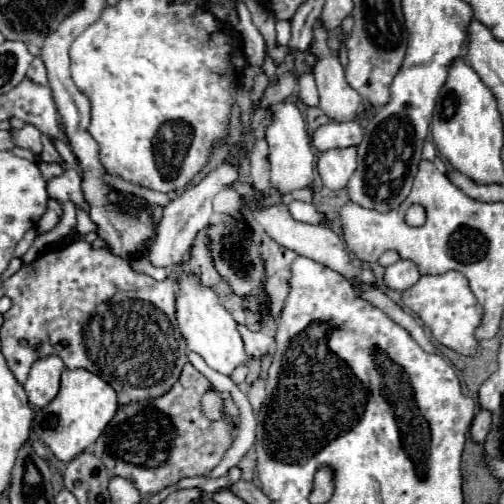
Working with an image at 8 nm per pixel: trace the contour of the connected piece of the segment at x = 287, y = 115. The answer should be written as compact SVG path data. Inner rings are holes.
M281 101L269 105L267 111L271 113L271 123L265 129L265 139L269 143L269 163L271 163L271 185L277 187L283 195L295 189L313 185L313 149L309 143L309 135L305 129L303 115L291 101Z

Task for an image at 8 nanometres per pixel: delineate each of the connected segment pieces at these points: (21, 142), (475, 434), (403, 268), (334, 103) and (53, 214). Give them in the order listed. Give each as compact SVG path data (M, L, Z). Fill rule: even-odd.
M25 125L25 127L19 129L19 131L13 129L13 139L15 139L15 145L17 145L17 147L29 149L29 151L35 153L35 155L41 155L41 151L43 151L41 131L35 129L33 125Z
M479 411L471 423L471 429L469 429L469 439L473 443L483 443L487 433L491 429L491 413L489 411Z
M399 259L397 263L393 263L385 269L385 283L387 283L387 287L391 287L395 291L405 291L411 285L415 285L415 281L419 281L417 271L419 269L413 261Z
M317 17L313 23L313 39L309 45L309 51L315 55L315 65L311 67L311 73L315 77L317 83L317 91L319 91L319 109L323 109L327 113L327 117L331 117L333 121L341 123L341 121L353 121L357 117L357 109L361 107L361 97L355 89L351 89L345 81L345 71L339 63L339 59L331 53L329 45L327 45L327 29L323 27L323 21Z
M51 199L49 205L47 205L45 215L43 215L41 221L37 223L37 233L47 233L47 231L51 231L51 229L59 223L61 213L63 213L63 211L61 211L61 205L59 205L55 199Z

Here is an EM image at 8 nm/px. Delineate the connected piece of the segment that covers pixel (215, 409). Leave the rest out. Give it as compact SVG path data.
M207 391L205 397L201 399L201 403L203 403L203 413L209 419L219 419L221 417L221 399L215 391Z

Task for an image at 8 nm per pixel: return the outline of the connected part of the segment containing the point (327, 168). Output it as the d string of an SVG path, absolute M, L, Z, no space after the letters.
M347 147L347 149L329 149L319 155L317 161L317 171L323 179L323 185L337 191L345 189L349 183L351 173L357 169L357 149Z

